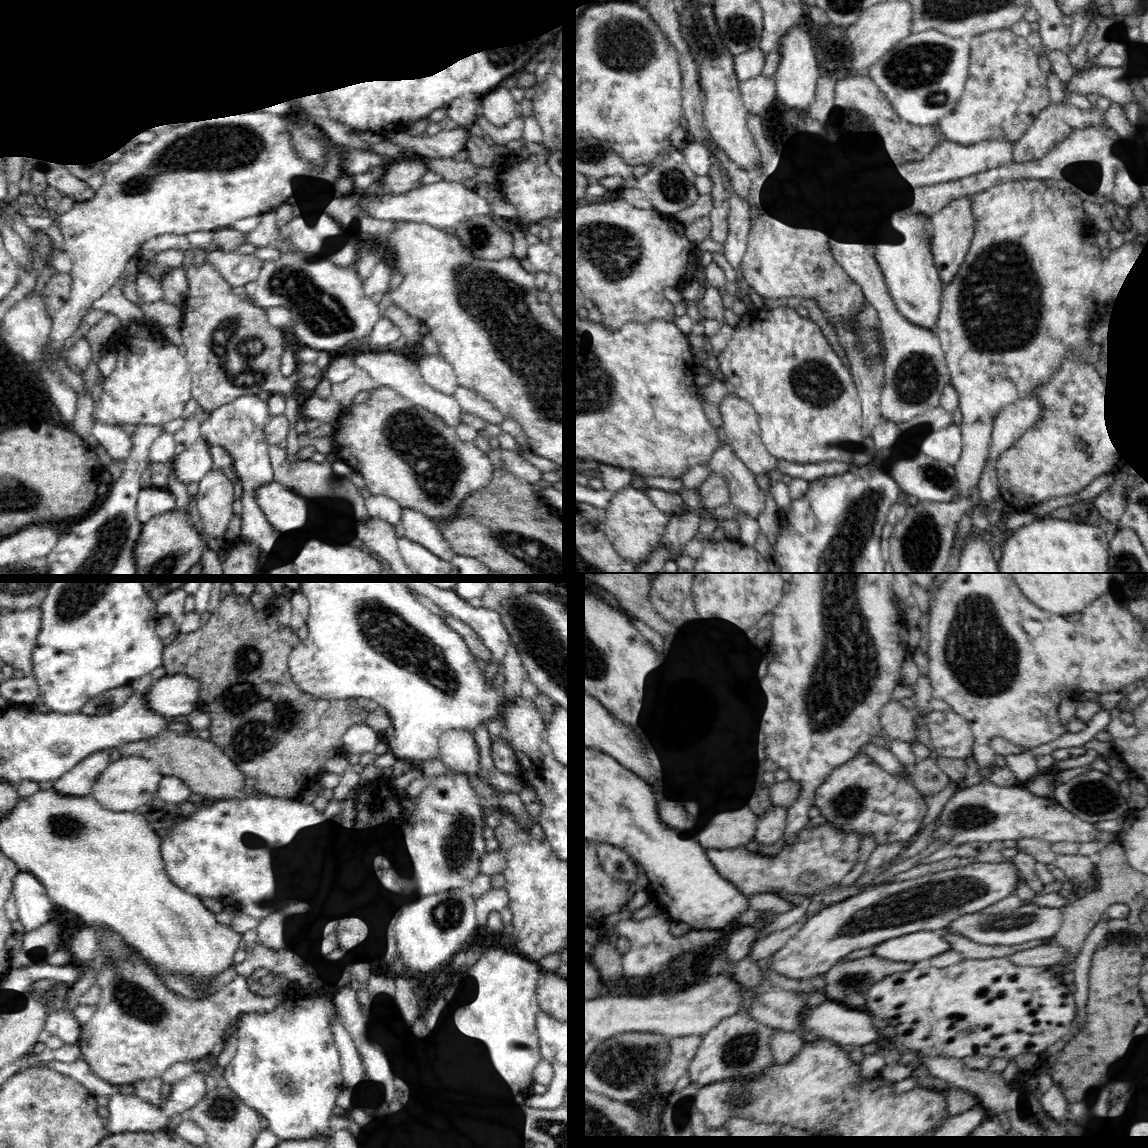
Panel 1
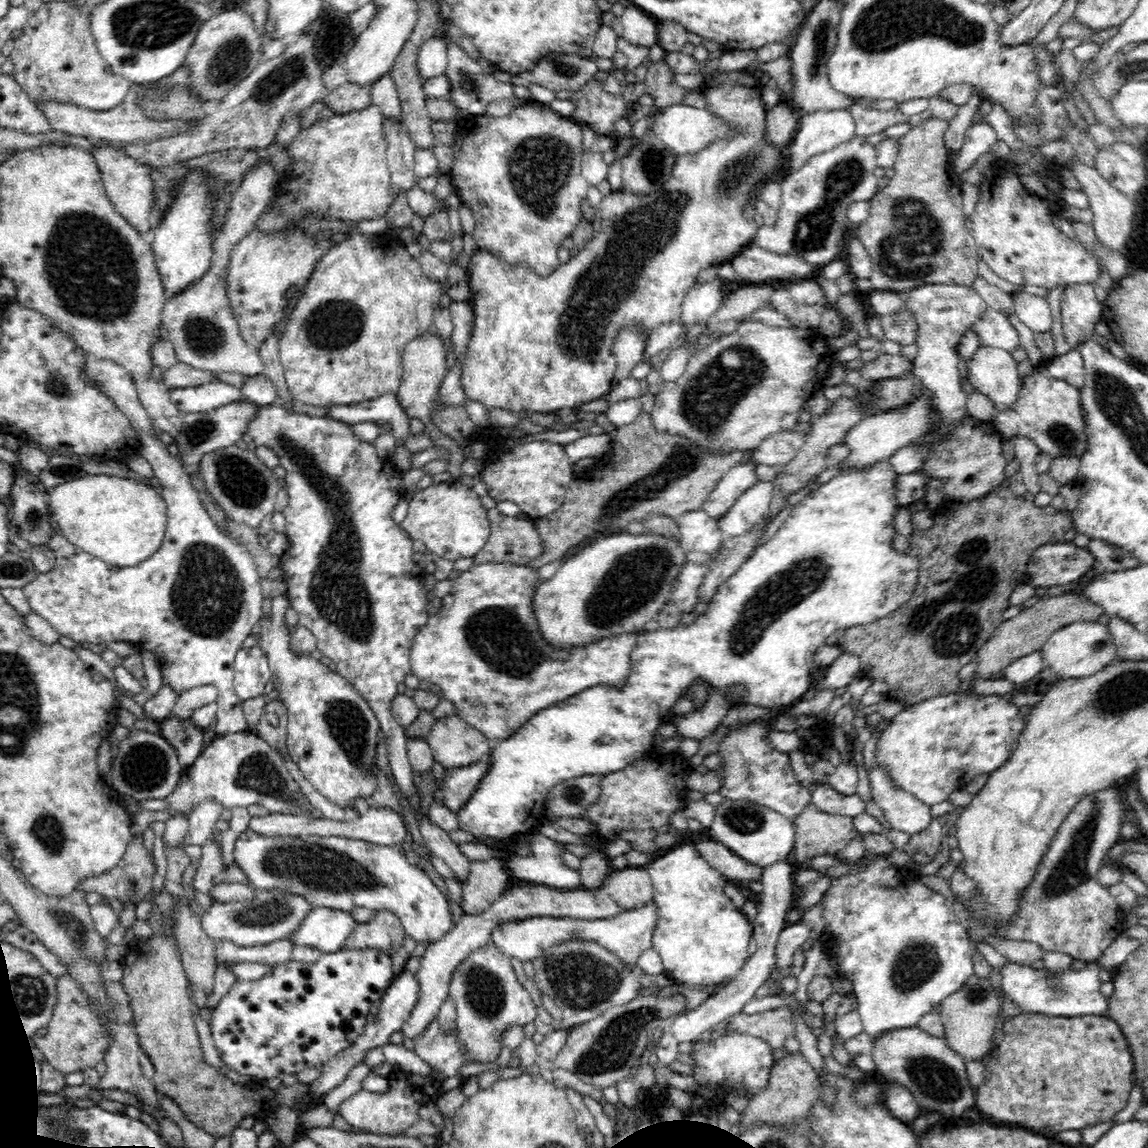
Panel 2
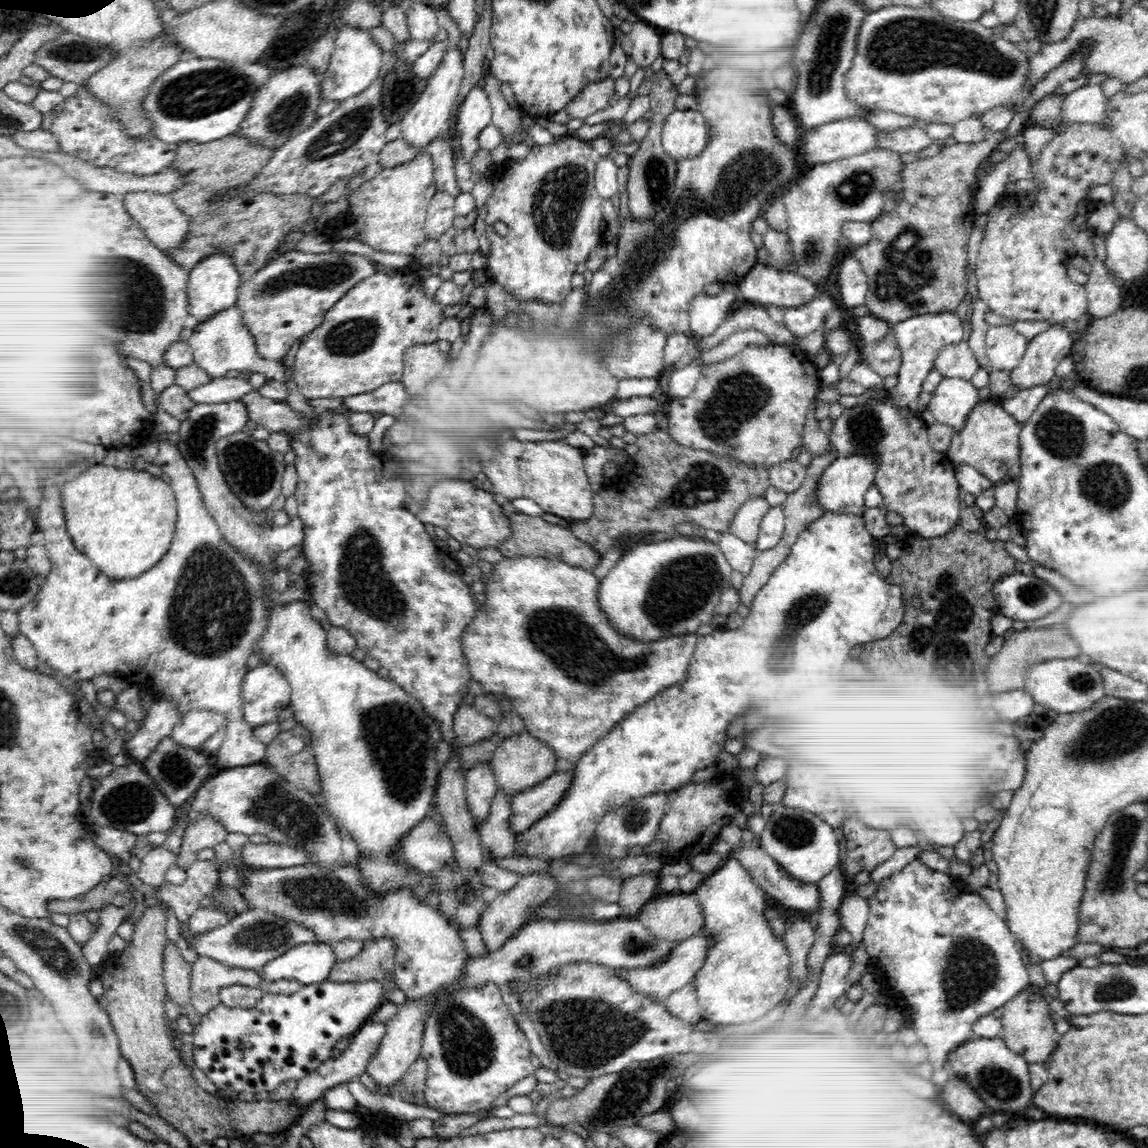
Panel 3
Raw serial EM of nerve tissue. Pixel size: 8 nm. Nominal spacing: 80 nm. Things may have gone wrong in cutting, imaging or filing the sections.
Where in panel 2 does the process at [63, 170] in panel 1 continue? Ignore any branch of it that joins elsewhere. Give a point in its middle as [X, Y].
[1048, 1]

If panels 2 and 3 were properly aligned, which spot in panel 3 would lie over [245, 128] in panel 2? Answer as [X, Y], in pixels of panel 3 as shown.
[298, 178]

